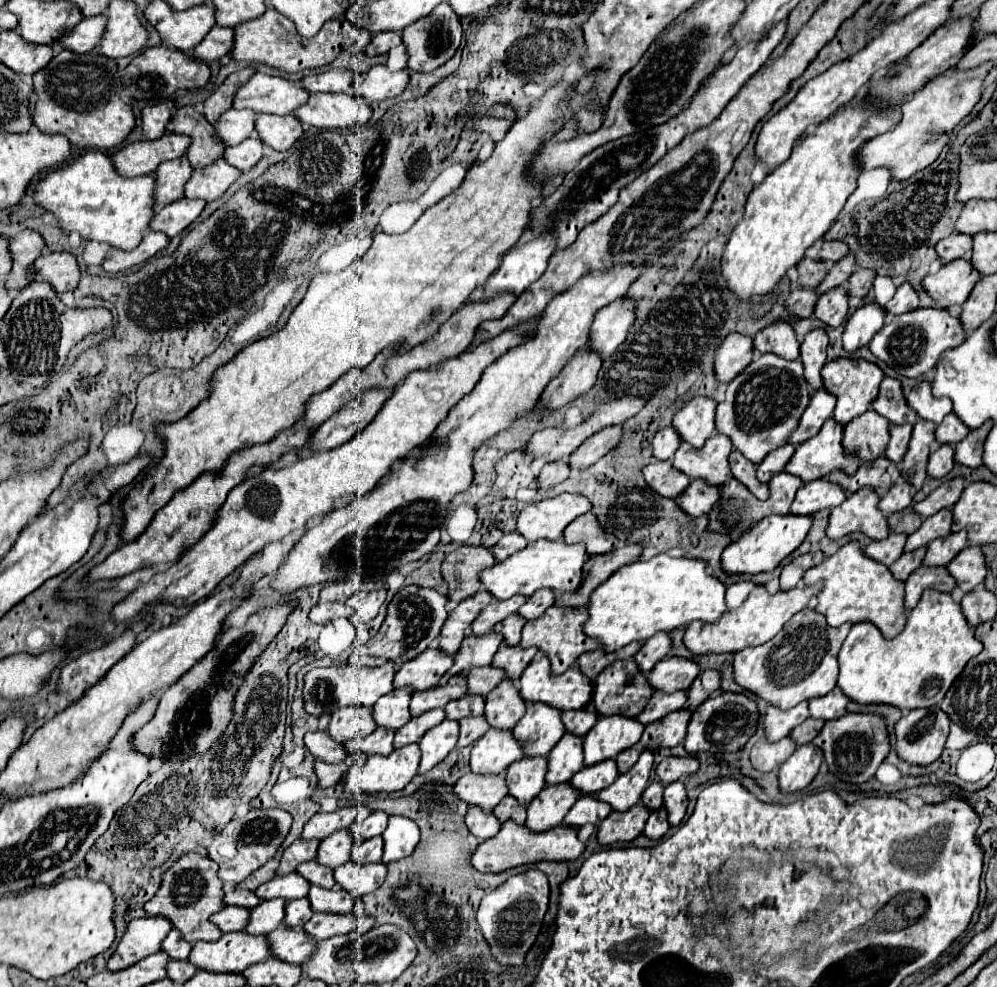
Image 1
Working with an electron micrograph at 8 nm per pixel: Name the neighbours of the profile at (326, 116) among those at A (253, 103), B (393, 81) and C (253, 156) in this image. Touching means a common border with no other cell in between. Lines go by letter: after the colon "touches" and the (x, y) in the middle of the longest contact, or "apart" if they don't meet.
A: touches (302, 104)
B: touches (360, 98)
C: apart

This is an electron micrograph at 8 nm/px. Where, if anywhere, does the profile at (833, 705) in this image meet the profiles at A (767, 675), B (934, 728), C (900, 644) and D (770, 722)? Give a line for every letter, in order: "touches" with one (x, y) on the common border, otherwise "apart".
A: touches (822, 694)
B: apart
C: touches (844, 692)
D: touches (808, 709)

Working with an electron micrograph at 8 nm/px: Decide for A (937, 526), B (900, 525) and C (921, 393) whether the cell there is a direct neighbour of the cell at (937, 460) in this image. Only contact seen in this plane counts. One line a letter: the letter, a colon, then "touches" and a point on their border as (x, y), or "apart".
A: apart
B: apart
C: apart

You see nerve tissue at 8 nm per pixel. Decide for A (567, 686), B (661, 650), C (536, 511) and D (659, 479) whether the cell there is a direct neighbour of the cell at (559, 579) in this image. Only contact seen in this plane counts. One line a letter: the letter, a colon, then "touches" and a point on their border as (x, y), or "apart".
A: apart
B: apart
C: touches (545, 538)
D: apart

